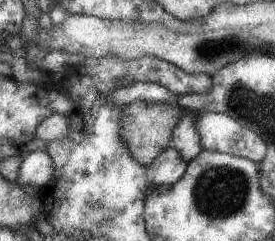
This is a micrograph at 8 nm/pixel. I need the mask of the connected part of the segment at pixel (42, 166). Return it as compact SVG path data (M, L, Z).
M32 150L23 156L16 182L20 186L45 188L54 177L54 164L47 151Z

